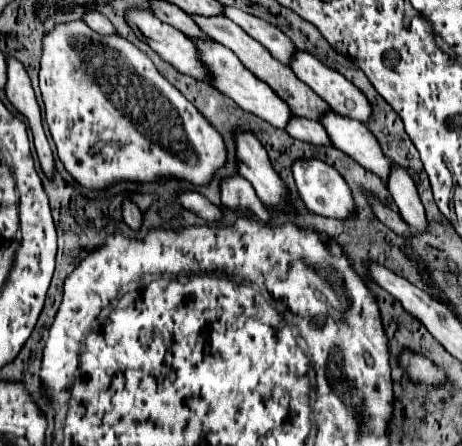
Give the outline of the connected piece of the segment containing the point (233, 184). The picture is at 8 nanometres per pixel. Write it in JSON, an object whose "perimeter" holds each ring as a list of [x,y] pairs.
{"perimeter":[[[228,177],[222,181],[220,185],[220,193],[222,193],[222,205],[228,209],[248,209],[252,211],[260,221],[268,223],[270,221],[270,213],[268,209],[262,205],[262,201],[256,197],[250,181],[246,181],[244,177]]]}

